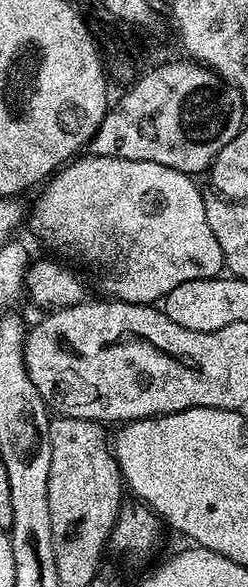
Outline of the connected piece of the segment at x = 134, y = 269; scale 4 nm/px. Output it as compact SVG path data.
M86 154L69 161L45 181L34 213L31 216L29 213L28 224L30 220L31 230L52 251L59 252L54 254L67 256L62 257L67 261L75 260L70 261L75 265L87 264L98 275L107 297L127 300L129 304L153 305L182 282L212 279L224 268L220 242L216 242L216 234L208 226L206 196L194 185L194 180L193 175L156 162Z

